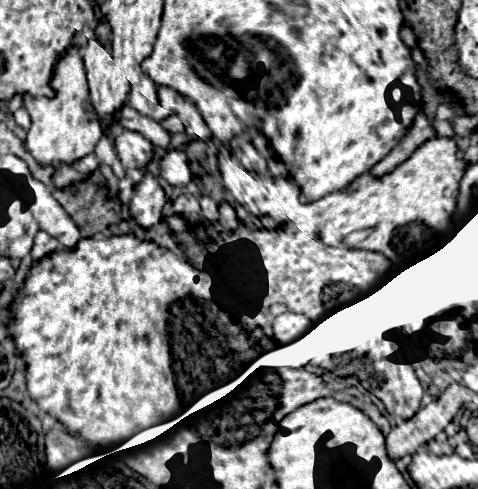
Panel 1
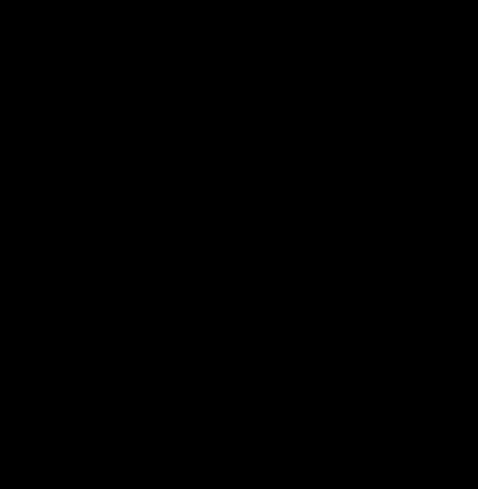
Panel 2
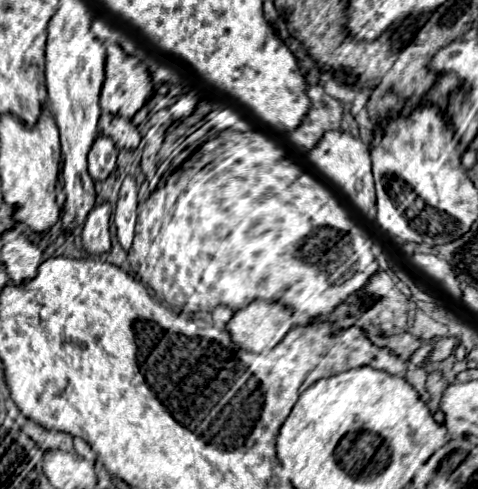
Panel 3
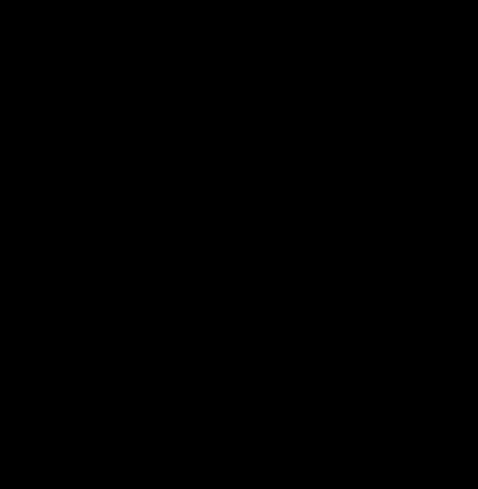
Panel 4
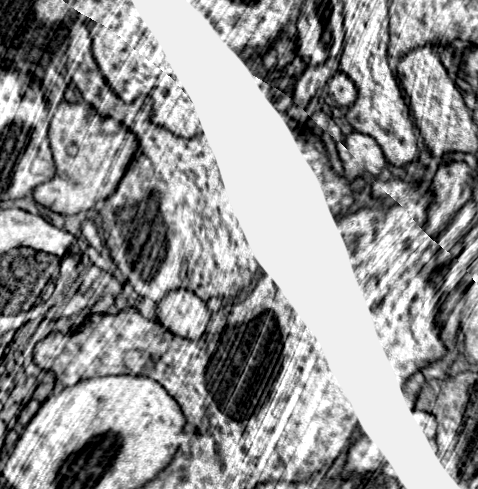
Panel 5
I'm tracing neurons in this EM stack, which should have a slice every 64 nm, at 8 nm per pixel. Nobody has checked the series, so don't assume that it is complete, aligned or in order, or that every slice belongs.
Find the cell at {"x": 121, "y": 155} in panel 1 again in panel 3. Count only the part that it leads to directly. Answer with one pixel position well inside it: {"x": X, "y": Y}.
{"x": 101, "y": 158}

